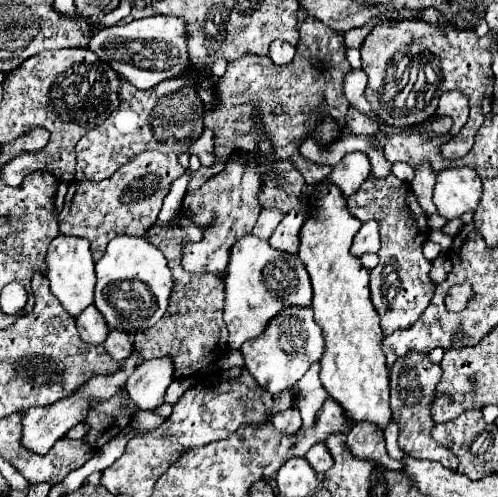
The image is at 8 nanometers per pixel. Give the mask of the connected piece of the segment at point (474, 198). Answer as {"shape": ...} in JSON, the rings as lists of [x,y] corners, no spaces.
{"shape":[[[457,167],[457,169],[445,169],[437,175],[437,185],[435,185],[435,193],[433,193],[433,203],[437,205],[437,213],[451,221],[451,219],[459,219],[463,213],[475,211],[479,201],[481,201],[481,179],[479,175],[471,169],[471,167]]]}

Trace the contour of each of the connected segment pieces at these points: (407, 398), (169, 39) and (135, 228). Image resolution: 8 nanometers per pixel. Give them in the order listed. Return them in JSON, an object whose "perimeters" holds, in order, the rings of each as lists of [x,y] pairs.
{"perimeters":[[[[407,353],[407,357],[399,359],[389,373],[391,379],[391,411],[393,419],[399,423],[399,447],[417,459],[439,461],[445,467],[457,467],[457,457],[449,453],[449,449],[437,445],[431,437],[433,419],[431,419],[431,403],[437,395],[437,383],[441,379],[441,367],[431,363],[425,353]]],[[[153,15],[147,19],[135,19],[127,25],[113,25],[97,31],[89,41],[89,49],[109,63],[119,75],[129,79],[137,89],[151,89],[163,79],[185,73],[189,63],[185,39],[183,19]]],[[[145,151],[133,161],[117,169],[105,181],[73,181],[65,195],[65,207],[59,215],[59,229],[63,235],[77,235],[91,243],[93,259],[105,253],[107,243],[117,235],[145,235],[163,205],[163,199],[169,193],[171,183],[181,177],[185,169],[179,165],[177,155],[163,155],[159,151]]]]}

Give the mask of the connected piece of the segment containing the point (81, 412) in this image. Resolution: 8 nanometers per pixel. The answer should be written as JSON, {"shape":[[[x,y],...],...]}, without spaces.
{"shape":[[[137,349],[131,351],[131,355],[123,361],[125,365],[117,371],[117,373],[109,373],[109,375],[97,375],[91,377],[85,385],[81,385],[81,389],[77,393],[73,393],[73,397],[65,397],[53,405],[47,407],[31,407],[25,411],[23,417],[23,445],[35,453],[45,455],[53,443],[57,439],[61,439],[71,427],[75,427],[77,423],[85,421],[89,415],[89,405],[93,405],[93,401],[109,401],[109,397],[113,397],[113,393],[119,393],[125,387],[125,381],[129,379],[129,373],[133,373],[133,369],[141,363],[137,361]]]}

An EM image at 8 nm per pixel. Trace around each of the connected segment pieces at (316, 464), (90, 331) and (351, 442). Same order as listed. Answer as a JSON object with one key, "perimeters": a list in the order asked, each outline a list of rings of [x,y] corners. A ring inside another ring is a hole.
{"perimeters":[[[[317,443],[317,445],[313,445],[309,451],[307,451],[307,455],[305,455],[305,459],[309,461],[309,465],[315,469],[315,473],[325,473],[331,465],[333,465],[333,457],[331,457],[331,453],[329,453],[329,449],[325,447],[325,443]]],[[[89,305],[89,309],[81,311],[79,317],[75,317],[75,321],[77,321],[77,329],[79,329],[81,339],[87,343],[101,345],[105,341],[107,333],[111,331],[95,305]]],[[[365,421],[361,425],[355,425],[347,433],[347,445],[349,445],[349,451],[357,459],[363,459],[363,461],[367,459],[367,461],[377,463],[377,465],[383,465],[387,469],[401,471],[401,463],[397,463],[395,459],[391,459],[387,455],[383,431],[377,429],[377,425],[373,425],[369,421]]]]}

